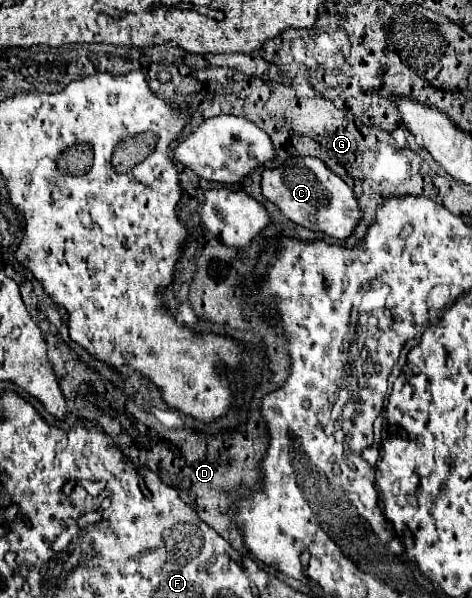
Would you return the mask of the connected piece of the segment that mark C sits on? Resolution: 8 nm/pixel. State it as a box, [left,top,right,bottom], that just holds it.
[261,156,359,240]

